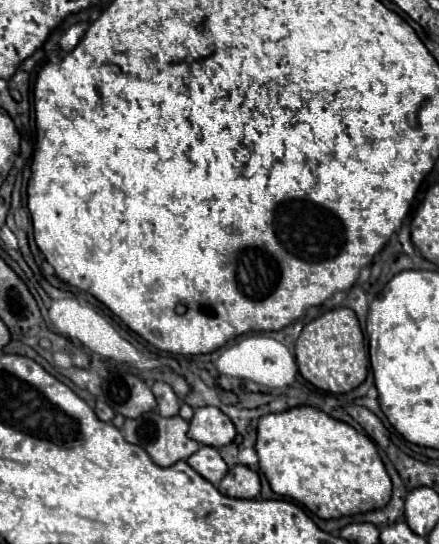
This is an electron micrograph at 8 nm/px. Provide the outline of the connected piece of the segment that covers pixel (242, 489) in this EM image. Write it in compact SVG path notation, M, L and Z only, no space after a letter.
M234 466L222 478L218 490L230 498L258 498L260 476L248 466Z

